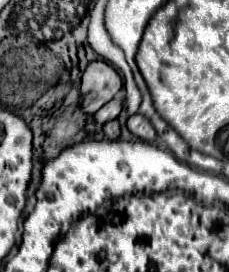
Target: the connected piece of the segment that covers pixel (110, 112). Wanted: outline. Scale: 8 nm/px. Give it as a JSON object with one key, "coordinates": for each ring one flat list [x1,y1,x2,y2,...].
{"coordinates":[[116,96,116,98,112,98,112,102,106,102,106,104,94,114,94,118,96,118,98,124,104,124,104,122,108,122,108,120,114,120,114,118,120,114,120,110,122,110,122,98]]}

